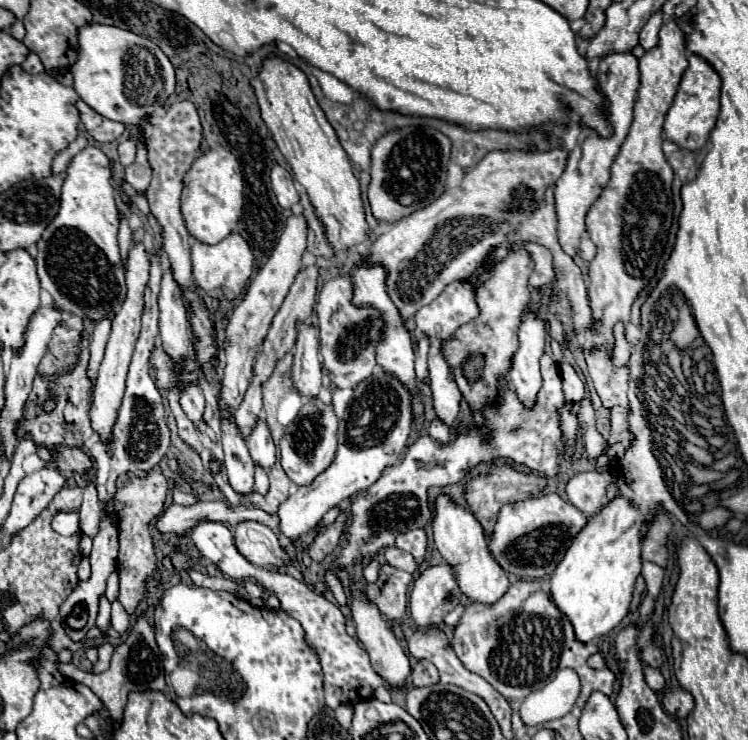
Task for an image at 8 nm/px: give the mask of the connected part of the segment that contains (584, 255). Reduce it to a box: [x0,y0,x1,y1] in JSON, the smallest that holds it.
[579,235,595,263]

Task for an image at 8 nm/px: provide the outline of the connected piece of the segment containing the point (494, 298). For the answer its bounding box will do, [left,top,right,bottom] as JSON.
[445,243,533,423]

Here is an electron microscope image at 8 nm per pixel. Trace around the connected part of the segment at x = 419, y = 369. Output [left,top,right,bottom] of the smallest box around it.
[415,337,429,385]

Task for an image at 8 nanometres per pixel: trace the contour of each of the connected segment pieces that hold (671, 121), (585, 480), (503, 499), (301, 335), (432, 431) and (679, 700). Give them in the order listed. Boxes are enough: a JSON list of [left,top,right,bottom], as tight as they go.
[[663,53,721,151],[567,463,617,517],[465,465,545,535],[293,321,321,395],[429,419,451,443],[663,689,695,719]]

